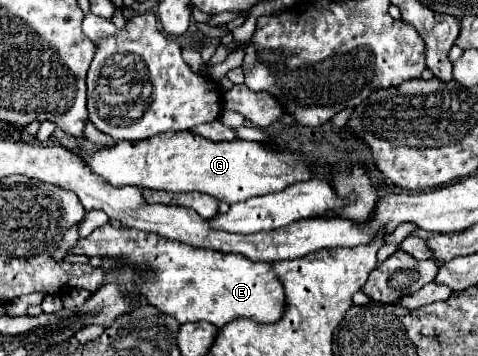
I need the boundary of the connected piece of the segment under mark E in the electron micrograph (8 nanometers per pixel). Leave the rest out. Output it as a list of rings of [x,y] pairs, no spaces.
[[[104,224],[88,238],[80,238],[72,248],[72,254],[110,256],[126,264],[140,264],[144,272],[152,266],[158,272],[156,280],[150,282],[142,278],[138,294],[146,298],[148,304],[174,316],[182,324],[204,320],[222,328],[236,318],[252,318],[260,324],[274,324],[284,314],[284,286],[274,274],[274,264],[252,262],[242,254],[194,248],[142,230],[118,230],[112,224]]]

